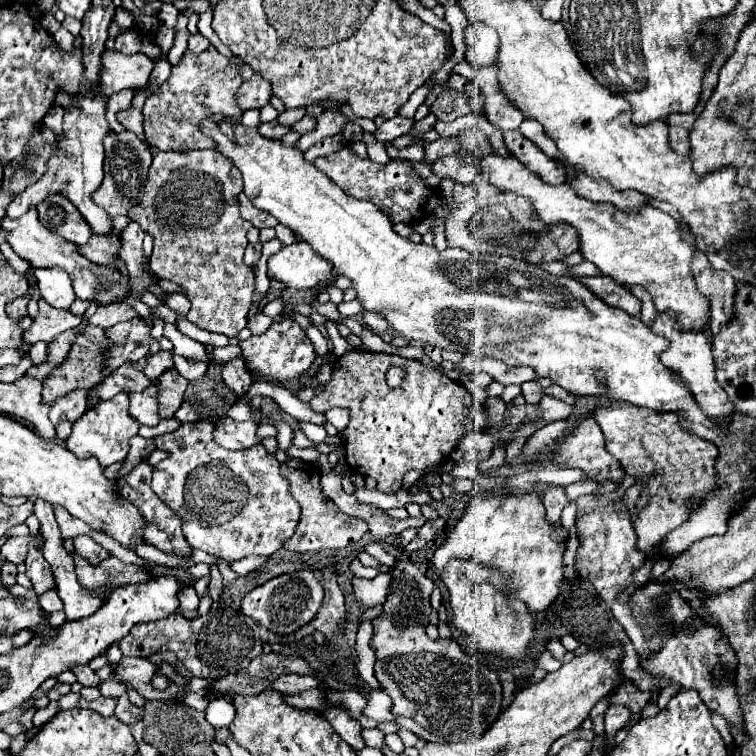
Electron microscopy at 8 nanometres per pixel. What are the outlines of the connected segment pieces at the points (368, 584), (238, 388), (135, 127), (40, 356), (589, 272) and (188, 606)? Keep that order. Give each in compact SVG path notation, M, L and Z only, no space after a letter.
M379 573L375 579L353 577L353 593L355 593L355 599L363 607L381 605L385 601L389 583L391 583L391 575L389 573Z
M237 357L237 359L231 359L229 363L223 365L223 381L237 395L245 395L245 391L253 383L253 377L249 377L249 373L245 369L245 363L241 361L241 357Z
M129 107L127 111L121 111L121 113L117 115L117 119L121 121L121 125L123 125L127 131L133 131L137 137L145 139L145 135L143 135L143 113L141 113L141 109Z
M35 343L35 345L31 345L31 349L29 349L29 359L31 359L31 363L33 365L41 365L41 363L45 363L47 361L47 355L49 355L49 345L47 343Z
M586 260L579 265L571 267L569 273L576 277L602 275L600 270L593 263Z
M183 585L179 591L179 601L181 601L181 611L193 611L199 607L199 595L195 587Z

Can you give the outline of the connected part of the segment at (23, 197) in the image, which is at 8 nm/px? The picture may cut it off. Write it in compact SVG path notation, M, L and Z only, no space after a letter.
M91 89L83 91L83 97L75 97L73 99L75 105L79 109L71 109L65 113L63 117L63 129L65 129L65 137L59 139L59 153L47 163L47 173L43 175L41 181L37 181L35 185L29 185L21 195L17 195L13 199L13 203L5 209L5 215L9 219L19 219L21 215L25 215L25 211L29 211L29 207L37 207L37 203L45 201L49 195L53 193L61 193L65 195L77 209L79 213L85 217L85 221L93 227L93 231L99 235L107 235L111 233L113 225L107 217L107 213L97 207L93 203L93 191L97 191L97 187L101 185L103 179L103 159L105 159L105 149L103 149L103 137L109 133L109 123L105 119L105 99L95 93Z

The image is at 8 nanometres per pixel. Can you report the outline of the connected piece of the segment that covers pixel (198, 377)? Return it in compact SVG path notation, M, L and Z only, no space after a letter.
M175 355L173 361L175 361L175 367L179 369L179 373L185 379L189 379L191 383L201 383L203 381L203 375L205 375L208 367L206 363L189 361L180 355Z

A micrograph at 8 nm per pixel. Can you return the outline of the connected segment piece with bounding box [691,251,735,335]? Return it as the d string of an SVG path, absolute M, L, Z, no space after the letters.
M697 251L691 269L697 275L699 293L711 301L711 331L717 335L735 315L735 279L727 271L713 269L701 251Z

